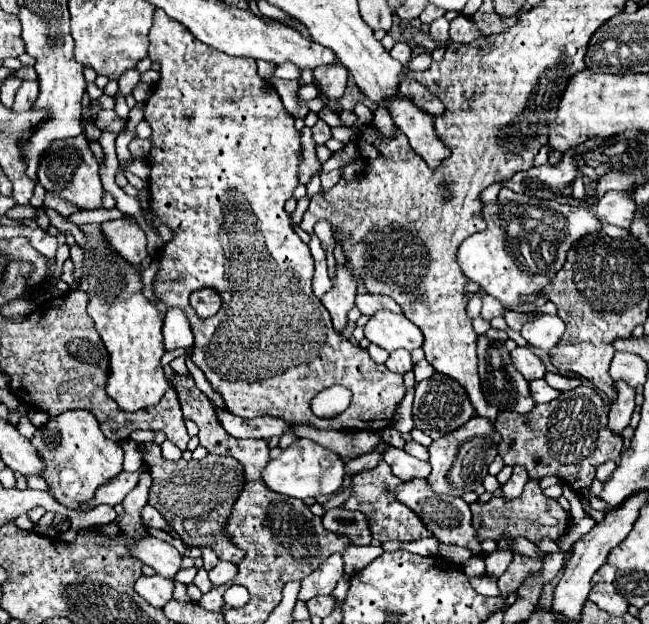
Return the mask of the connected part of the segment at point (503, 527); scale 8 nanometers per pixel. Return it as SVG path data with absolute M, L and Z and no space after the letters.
M530 479L516 499L496 499L492 497L488 503L472 503L472 525L476 527L480 541L484 539L498 539L498 535L508 537L526 537L536 539L536 543L544 537L550 537L552 541L558 541L558 537L568 529L570 525L570 513L566 513L556 499L550 499L542 493L538 479Z

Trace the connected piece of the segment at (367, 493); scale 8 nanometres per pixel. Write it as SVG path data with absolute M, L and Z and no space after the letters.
M380 461L376 469L364 471L360 475L352 477L352 483L350 483L352 495L340 507L348 509L348 511L364 513L366 519L370 521L372 537L378 539L380 543L384 543L384 541L418 541L418 539L430 537L432 533L424 527L420 517L412 509L408 509L404 503L400 503L396 499L396 485L398 483L402 485L402 481L392 473L388 463Z

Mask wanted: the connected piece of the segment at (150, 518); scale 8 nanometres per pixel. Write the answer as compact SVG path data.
M144 505L144 507L142 507L140 517L142 517L142 523L148 525L148 527L156 527L156 529L168 531L168 533L172 531L172 529L168 527L168 523L164 521L164 517L162 517L154 507L150 507L150 505Z

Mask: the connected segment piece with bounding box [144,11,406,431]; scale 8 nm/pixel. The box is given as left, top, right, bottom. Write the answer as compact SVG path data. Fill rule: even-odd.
M154 11L154 25L150 31L150 49L148 55L152 61L160 63L160 81L154 85L146 107L144 107L144 119L150 123L152 127L152 151L148 157L148 163L152 167L150 173L150 209L160 217L160 221L164 225L168 225L174 231L174 239L170 243L166 243L164 251L160 253L160 271L156 275L154 281L154 293L160 301L166 303L166 307L180 307L186 311L188 321L192 325L192 333L194 333L194 347L192 347L192 361L204 371L206 379L212 383L212 387L224 397L226 409L232 415L238 417L260 417L260 415L270 415L270 417L280 417L280 419L288 419L294 423L312 423L314 427L320 429L384 429L390 423L376 423L376 421L392 421L398 405L404 399L404 379L400 373L394 373L390 369L386 369L386 365L376 363L370 359L368 351L362 349L360 345L352 345L344 335L340 335L330 321L328 311L324 309L324 305L320 303L320 299L312 293L312 275L314 275L314 259L312 253L308 249L308 245L296 235L296 231L290 225L290 217L284 211L284 203L292 197L294 189L298 187L298 163L300 163L300 135L294 129L294 119L290 115L286 115L284 105L280 101L278 91L266 83L258 71L256 71L256 61L254 59L244 59L244 57L230 57L226 53L220 53L204 43L200 43L182 23L176 23L174 19L168 19L168 15L164 15L164 11ZM202 287L212 287L220 293L222 297L222 307L214 317L208 319L200 319L194 309L190 307L190 293L194 289L202 289ZM336 383L342 383L344 387L348 387L354 395L352 395L352 403L350 407L340 413L334 419L318 419L314 417L314 413L310 411L310 401L316 393L324 391L326 387L332 387Z

